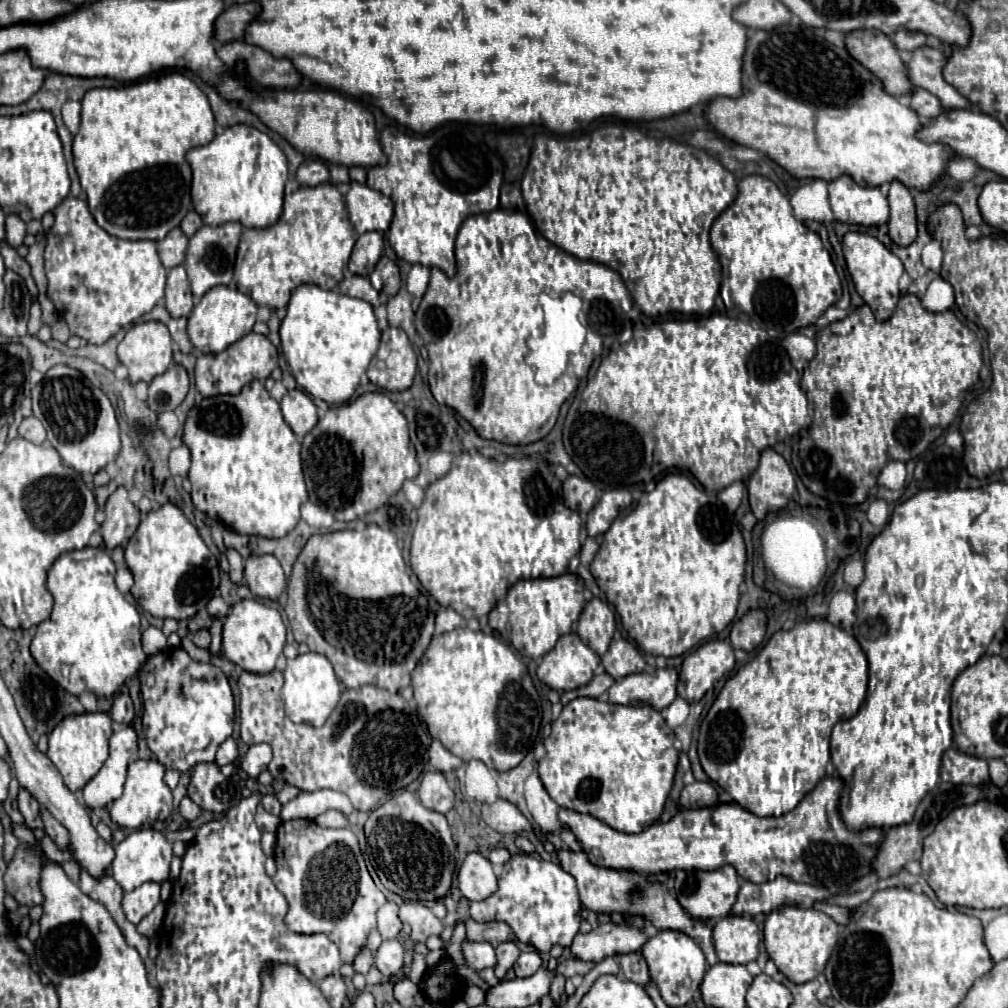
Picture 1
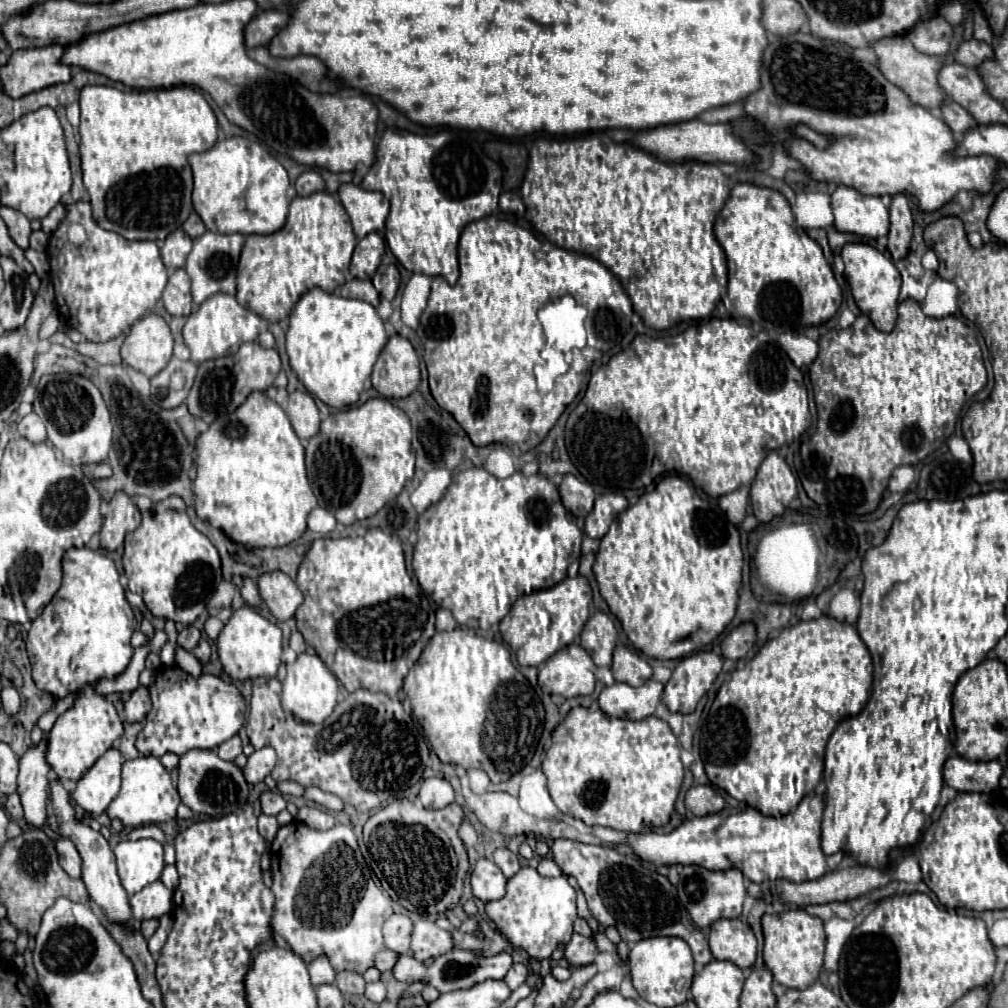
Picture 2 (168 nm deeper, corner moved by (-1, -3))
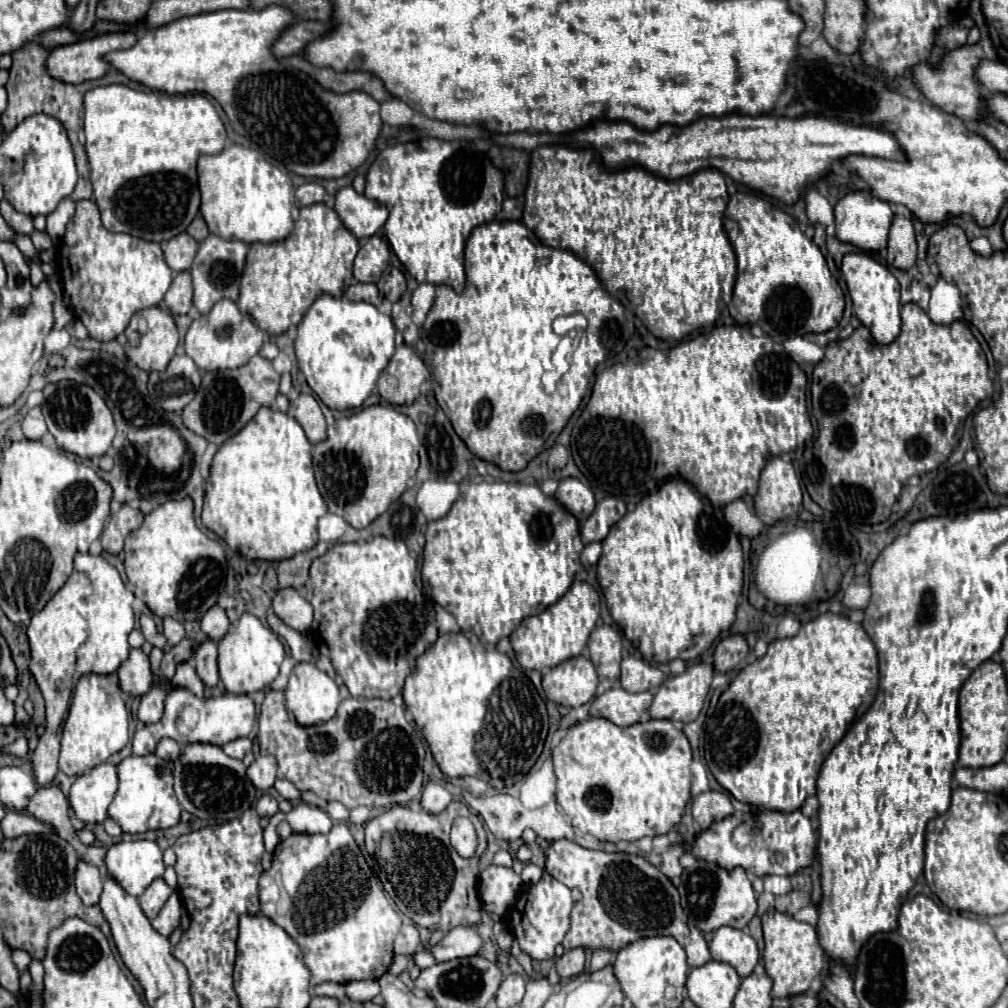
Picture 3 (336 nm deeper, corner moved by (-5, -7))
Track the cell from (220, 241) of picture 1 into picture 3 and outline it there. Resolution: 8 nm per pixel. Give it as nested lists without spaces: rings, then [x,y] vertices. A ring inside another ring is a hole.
[[[209,235],[205,241],[201,241],[195,261],[193,261],[193,267],[191,267],[193,289],[195,289],[193,305],[197,307],[199,313],[209,313],[209,309],[225,297],[231,301],[237,301],[239,279],[243,273],[245,255],[247,255],[247,243],[243,243],[243,241],[225,241],[217,235]]]

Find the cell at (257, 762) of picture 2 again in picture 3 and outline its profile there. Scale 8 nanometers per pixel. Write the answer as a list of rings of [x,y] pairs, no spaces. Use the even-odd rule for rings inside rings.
[[[257,755],[257,759],[247,769],[247,777],[257,789],[273,787],[277,779],[277,759],[273,755]]]

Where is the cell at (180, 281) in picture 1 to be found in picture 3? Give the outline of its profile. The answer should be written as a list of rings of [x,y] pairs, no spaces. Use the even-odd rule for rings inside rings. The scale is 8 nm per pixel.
[[[181,271],[175,275],[169,291],[165,293],[165,305],[173,315],[185,315],[193,305],[193,285],[191,273]]]

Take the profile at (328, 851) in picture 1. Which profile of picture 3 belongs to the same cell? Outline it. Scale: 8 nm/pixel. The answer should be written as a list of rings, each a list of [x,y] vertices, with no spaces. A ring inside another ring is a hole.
[[[345,823],[333,825],[327,835],[293,833],[287,839],[281,839],[271,869],[261,873],[259,901],[261,913],[285,929],[285,933],[299,945],[303,961],[311,971],[313,987],[323,981],[345,985],[359,979],[379,979],[389,969],[393,959],[393,937],[401,927],[401,917],[395,905],[387,899],[379,877],[369,869]]]

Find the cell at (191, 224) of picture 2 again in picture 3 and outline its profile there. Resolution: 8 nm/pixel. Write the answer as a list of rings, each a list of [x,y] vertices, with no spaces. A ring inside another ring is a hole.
[[[197,215],[197,217],[191,221],[191,225],[189,225],[187,233],[189,233],[195,241],[199,241],[199,243],[201,243],[201,241],[209,235],[209,229],[207,229],[207,225],[205,225],[205,219],[203,219],[201,215]]]

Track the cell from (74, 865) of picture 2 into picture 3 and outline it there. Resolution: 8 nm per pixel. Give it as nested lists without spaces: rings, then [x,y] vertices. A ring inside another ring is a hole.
[[[79,859],[77,869],[75,869],[75,887],[77,887],[79,897],[85,901],[85,905],[99,903],[101,877],[103,877],[103,873],[95,865]]]

